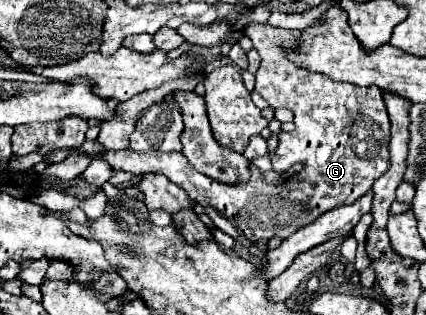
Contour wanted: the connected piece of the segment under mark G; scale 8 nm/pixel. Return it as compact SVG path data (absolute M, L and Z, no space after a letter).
M265 22L245 26L245 34L253 40L253 46L261 56L255 88L269 106L285 106L295 114L295 130L279 136L279 146L269 154L269 160L273 168L303 164L305 170L301 168L301 172L287 178L283 184L273 186L265 184L261 172L251 164L251 178L245 184L223 184L197 172L181 152L137 154L133 150L119 150L107 152L101 158L105 158L115 170L167 176L201 206L213 206L227 220L235 222L251 242L273 236L287 238L323 212L341 204L353 204L359 196L371 190L373 182L385 174L385 170L389 170L389 118L377 86L335 82L325 74L295 66L289 52L301 40L299 30L285 30Z

